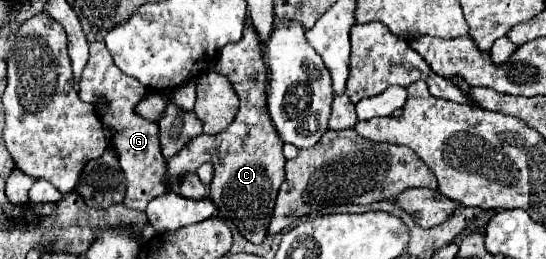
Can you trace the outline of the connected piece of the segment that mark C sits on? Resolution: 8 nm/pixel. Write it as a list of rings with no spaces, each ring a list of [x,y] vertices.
[[[249,16],[245,21],[245,29],[243,32],[243,39],[239,43],[231,43],[231,45],[225,45],[213,67],[213,71],[219,71],[221,75],[225,75],[235,93],[239,95],[239,111],[235,115],[235,119],[231,121],[231,125],[221,131],[221,133],[215,133],[215,135],[207,135],[207,133],[201,133],[197,135],[195,139],[191,139],[191,143],[187,143],[175,157],[171,157],[167,161],[167,173],[169,173],[169,189],[173,189],[175,185],[175,175],[183,175],[183,171],[195,171],[199,165],[203,165],[205,161],[209,161],[213,165],[213,181],[209,185],[209,195],[213,197],[213,201],[217,203],[217,217],[221,219],[231,219],[237,229],[241,231],[241,235],[251,241],[251,243],[263,243],[263,239],[267,237],[267,227],[269,227],[269,221],[271,221],[271,215],[273,215],[273,207],[275,207],[275,197],[277,197],[277,191],[285,179],[285,157],[283,157],[283,141],[279,139],[269,115],[267,115],[267,107],[265,107],[265,87],[263,83],[267,81],[267,67],[263,63],[263,46],[261,45],[257,33],[253,29],[253,24]]]

